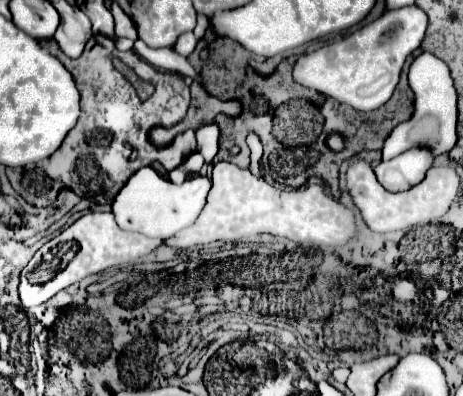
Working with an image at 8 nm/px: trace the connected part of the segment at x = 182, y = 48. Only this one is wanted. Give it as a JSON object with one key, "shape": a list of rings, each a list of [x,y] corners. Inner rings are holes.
{"shape":[[[186,32],[179,36],[173,49],[182,56],[188,57],[197,45],[193,32]]]}

